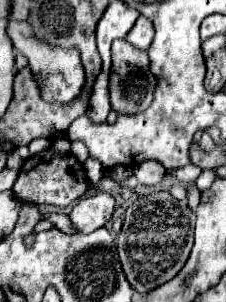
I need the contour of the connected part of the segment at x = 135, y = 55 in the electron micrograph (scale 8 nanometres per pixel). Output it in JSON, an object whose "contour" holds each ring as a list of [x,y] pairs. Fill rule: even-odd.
{"contour":[[[116,39],[112,43],[112,67],[110,67],[110,85],[108,85],[112,111],[116,111],[118,115],[134,115],[138,111],[148,109],[154,99],[156,87],[158,87],[158,77],[152,75],[148,67],[148,55],[130,45],[126,39]]]}

